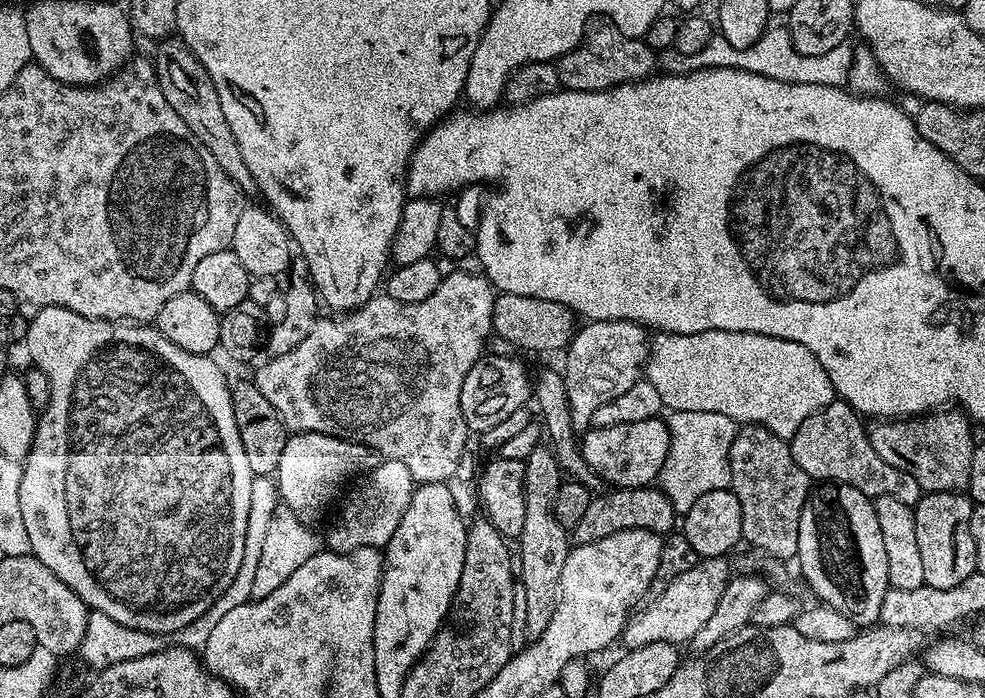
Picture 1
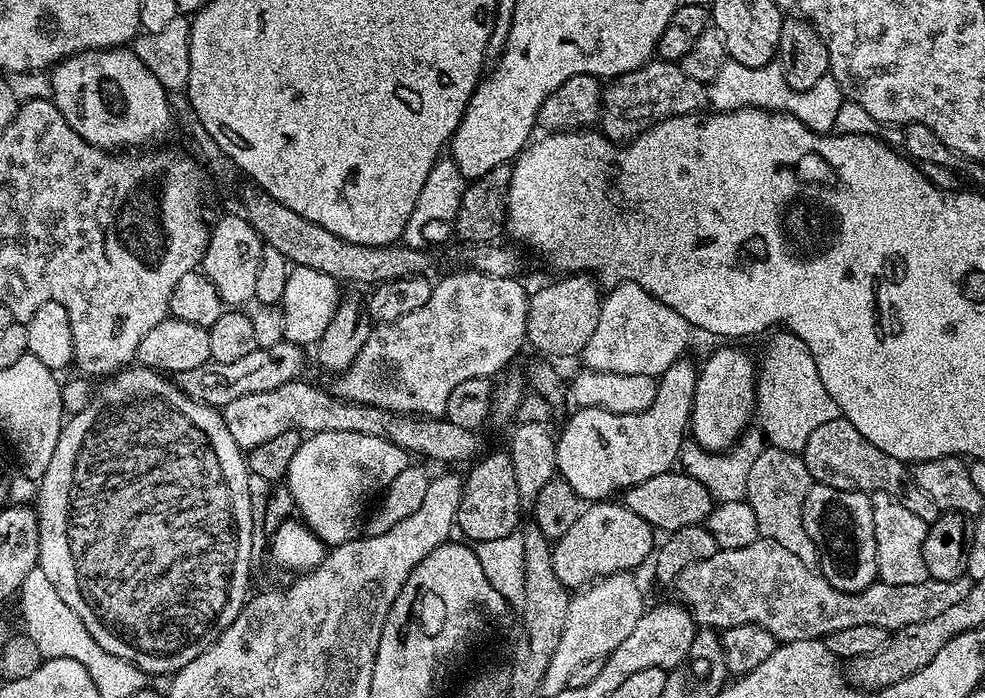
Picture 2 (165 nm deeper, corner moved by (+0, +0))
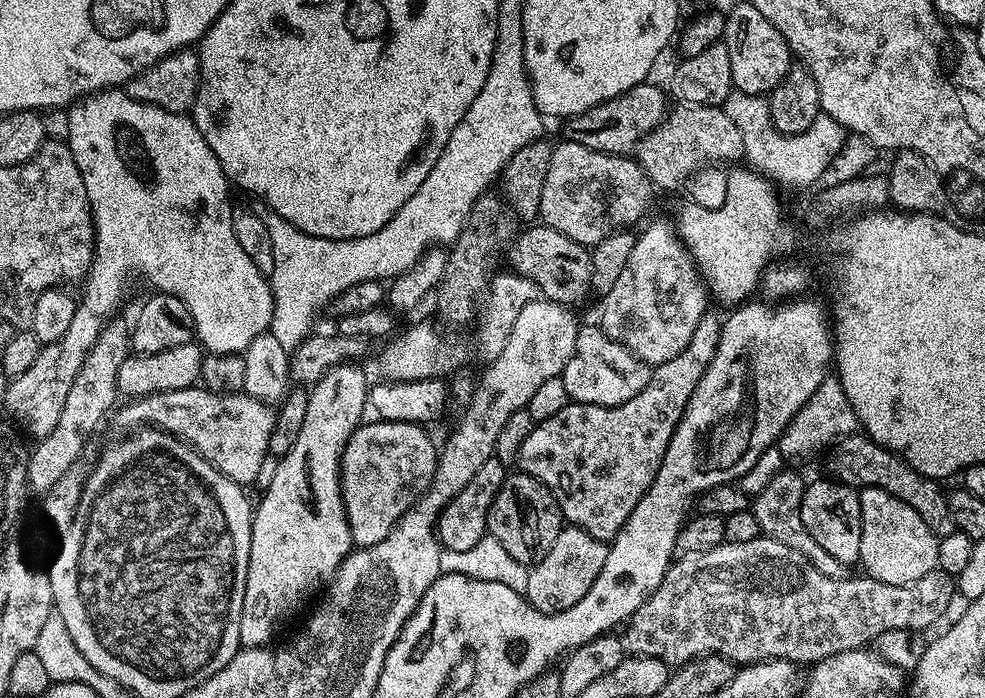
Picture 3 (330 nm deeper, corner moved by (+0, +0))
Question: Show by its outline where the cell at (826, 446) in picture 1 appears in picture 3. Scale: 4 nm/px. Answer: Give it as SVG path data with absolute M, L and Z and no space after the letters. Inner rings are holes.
M857 434L854 436L847 436L833 444L828 456L828 468L831 479L838 480L842 484L848 484L851 488L857 490L861 488L881 488L886 490L894 498L898 498L902 502L906 502L906 506L910 506L910 510L914 510L918 514L918 518L922 518L922 522L926 522L926 526L930 526L930 530L935 536L949 536L950 533L957 531L954 518L950 514L950 506L948 505L948 498L943 488L937 481L932 480L928 476L923 476L921 472L915 472L902 456L884 448L881 444L876 444L868 435Z

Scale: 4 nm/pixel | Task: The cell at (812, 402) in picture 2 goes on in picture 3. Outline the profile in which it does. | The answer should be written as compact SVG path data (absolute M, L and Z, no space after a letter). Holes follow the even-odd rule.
M829 378L810 394L806 406L794 414L794 418L786 426L786 430L780 435L778 447L780 457L785 465L800 466L807 460L812 460L820 451L831 449L842 438L857 435L860 428L860 419L856 417L854 406L850 406L850 398L846 398L846 390L842 390L839 379Z

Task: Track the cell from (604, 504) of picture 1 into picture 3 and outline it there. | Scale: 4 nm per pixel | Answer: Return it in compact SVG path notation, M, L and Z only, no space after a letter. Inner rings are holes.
M561 527L558 538L554 538L554 546L550 546L543 558L528 568L529 585L524 595L541 614L570 610L570 606L590 590L594 578L598 578L607 553L608 544L593 538L585 528Z

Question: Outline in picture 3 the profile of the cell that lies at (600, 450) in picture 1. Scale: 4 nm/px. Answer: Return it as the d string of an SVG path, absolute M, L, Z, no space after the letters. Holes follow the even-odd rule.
M715 310L705 312L694 330L694 338L674 358L655 365L650 382L630 402L622 402L622 406L594 406L593 404L569 403L554 418L539 421L530 430L526 442L520 444L518 457L519 471L541 480L552 492L558 502L560 515L571 527L585 528L596 540L611 542L616 533L622 530L626 518L630 518L630 510L638 506L638 498L646 494L648 487L658 474L658 466L662 466L662 458L666 454L666 446L670 446L670 438L702 378L706 374L706 366L710 366L710 358L714 358L714 350L718 350L718 338L722 316Z

